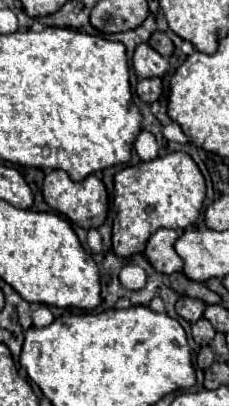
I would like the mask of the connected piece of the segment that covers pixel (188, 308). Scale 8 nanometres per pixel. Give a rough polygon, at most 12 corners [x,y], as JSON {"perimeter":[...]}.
{"perimeter":[[180,297],[176,313],[190,323],[204,315],[206,303]]}

